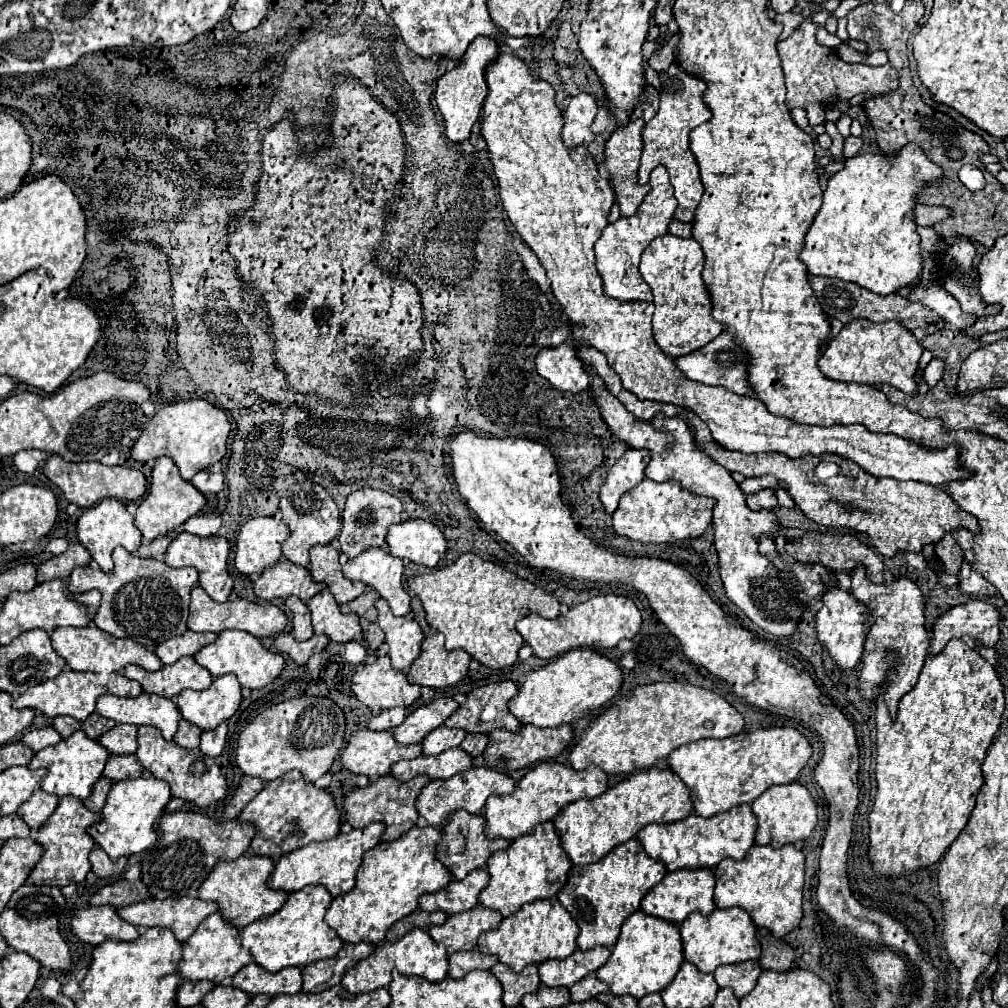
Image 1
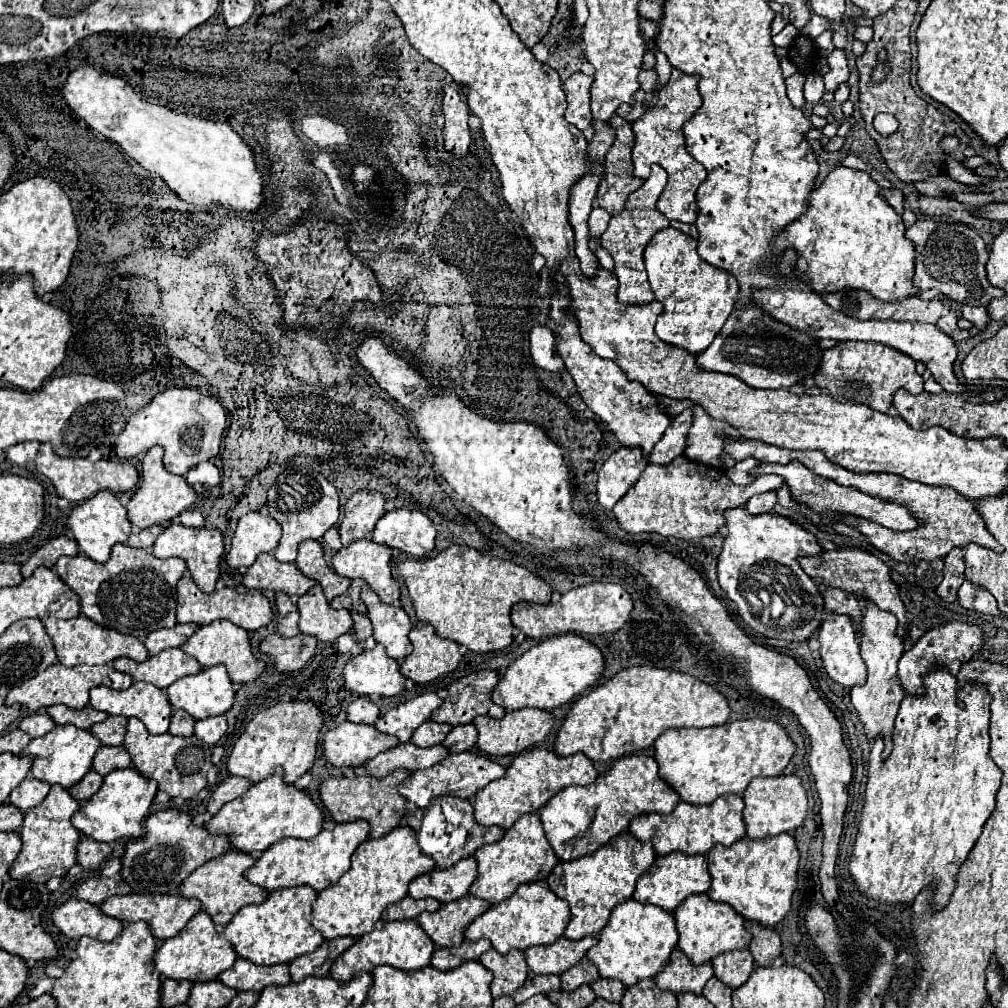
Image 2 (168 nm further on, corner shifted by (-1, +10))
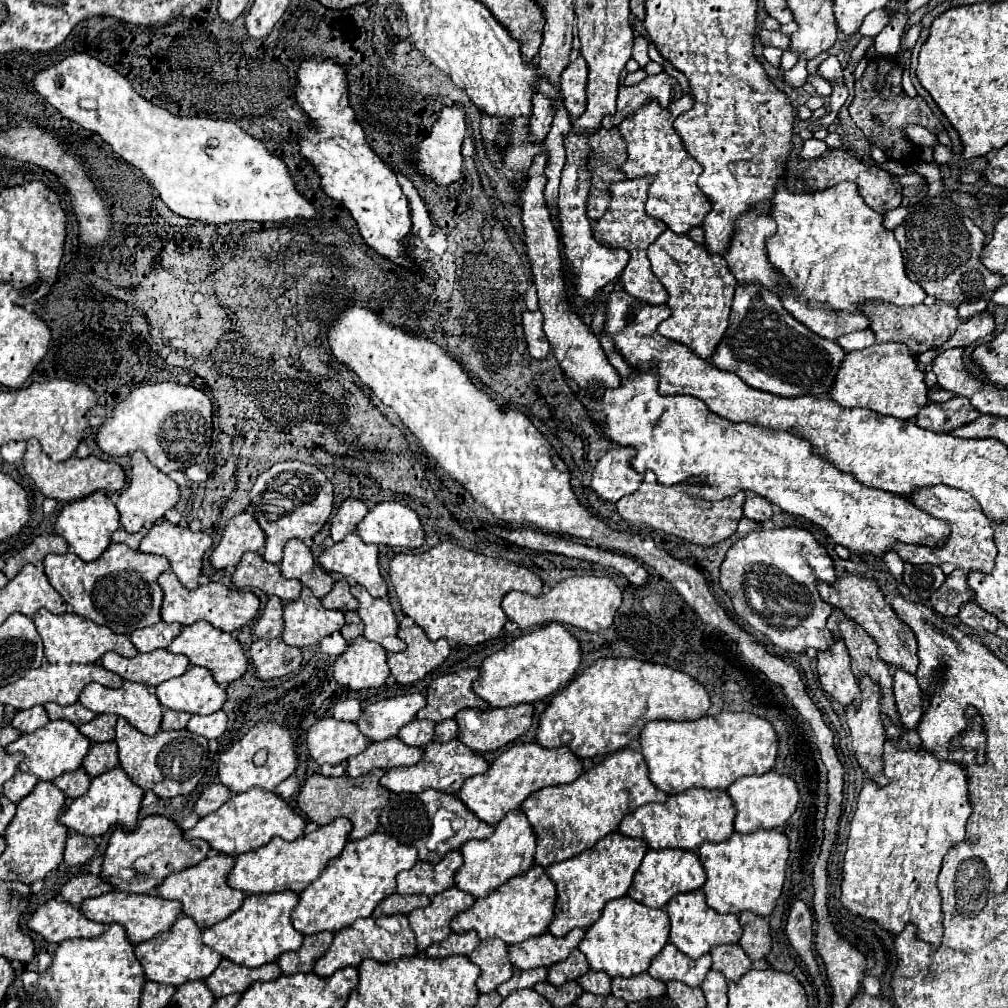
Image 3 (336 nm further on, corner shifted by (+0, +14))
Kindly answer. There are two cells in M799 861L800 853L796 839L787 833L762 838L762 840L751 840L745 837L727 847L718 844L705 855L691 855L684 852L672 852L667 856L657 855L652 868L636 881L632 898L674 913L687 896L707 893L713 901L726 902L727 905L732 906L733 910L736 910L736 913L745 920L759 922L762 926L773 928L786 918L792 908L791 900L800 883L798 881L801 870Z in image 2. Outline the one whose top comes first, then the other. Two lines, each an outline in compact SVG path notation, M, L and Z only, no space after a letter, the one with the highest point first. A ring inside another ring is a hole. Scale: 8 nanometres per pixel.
M790 834L751 840L741 838L732 846L714 846L705 854L711 885L707 896L715 902L726 902L745 920L773 928L786 918L792 908L792 897L799 886L800 853Z
M672 852L667 856L657 855L652 868L636 881L632 898L644 904L653 904L674 913L676 908L692 894L707 893L711 885L708 862L705 855L691 855L684 852Z

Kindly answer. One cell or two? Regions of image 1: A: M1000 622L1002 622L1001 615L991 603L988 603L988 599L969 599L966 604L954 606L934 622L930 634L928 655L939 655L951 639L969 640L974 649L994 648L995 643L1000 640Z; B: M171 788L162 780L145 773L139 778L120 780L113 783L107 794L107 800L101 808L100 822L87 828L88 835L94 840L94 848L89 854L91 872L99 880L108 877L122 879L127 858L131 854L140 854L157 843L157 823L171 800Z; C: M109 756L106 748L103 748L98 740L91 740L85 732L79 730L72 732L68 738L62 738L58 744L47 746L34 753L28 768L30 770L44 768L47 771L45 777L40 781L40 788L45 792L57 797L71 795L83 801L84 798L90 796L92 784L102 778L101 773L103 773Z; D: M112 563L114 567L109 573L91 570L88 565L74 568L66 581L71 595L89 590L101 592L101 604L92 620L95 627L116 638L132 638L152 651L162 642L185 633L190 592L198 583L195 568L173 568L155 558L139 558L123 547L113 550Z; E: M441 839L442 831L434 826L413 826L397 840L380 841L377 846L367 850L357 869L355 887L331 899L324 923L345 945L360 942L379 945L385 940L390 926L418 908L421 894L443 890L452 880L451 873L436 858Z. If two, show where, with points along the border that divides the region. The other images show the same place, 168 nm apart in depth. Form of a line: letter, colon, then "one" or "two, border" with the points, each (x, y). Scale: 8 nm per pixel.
A: one
B: two, border (94, 845), (98, 845), (112, 858), (121, 855), (128, 856)
C: one
D: one
E: one

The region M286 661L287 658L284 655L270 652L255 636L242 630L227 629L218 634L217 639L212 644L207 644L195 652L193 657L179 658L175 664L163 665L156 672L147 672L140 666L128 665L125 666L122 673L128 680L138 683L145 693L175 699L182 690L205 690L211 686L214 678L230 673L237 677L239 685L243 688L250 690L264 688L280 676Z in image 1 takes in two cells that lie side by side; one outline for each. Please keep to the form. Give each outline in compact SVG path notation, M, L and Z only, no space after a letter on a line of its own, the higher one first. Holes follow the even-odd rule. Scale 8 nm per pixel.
M235 629L223 630L212 644L200 648L192 658L196 664L206 668L212 677L217 678L223 674L232 673L237 677L240 686L250 690L261 689L271 684L280 676L287 661L284 655L267 650L260 639L245 631Z
M191 656L179 658L173 665L163 665L156 672L147 672L140 666L128 665L122 673L128 680L138 683L143 692L169 699L175 699L185 689L205 690L214 680L211 673L196 664Z

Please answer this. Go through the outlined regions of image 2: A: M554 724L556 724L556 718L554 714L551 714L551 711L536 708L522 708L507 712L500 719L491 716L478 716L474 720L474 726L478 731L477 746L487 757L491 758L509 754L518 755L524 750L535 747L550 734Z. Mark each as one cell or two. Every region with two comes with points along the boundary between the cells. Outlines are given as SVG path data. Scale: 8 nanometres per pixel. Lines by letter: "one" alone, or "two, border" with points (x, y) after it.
A: one

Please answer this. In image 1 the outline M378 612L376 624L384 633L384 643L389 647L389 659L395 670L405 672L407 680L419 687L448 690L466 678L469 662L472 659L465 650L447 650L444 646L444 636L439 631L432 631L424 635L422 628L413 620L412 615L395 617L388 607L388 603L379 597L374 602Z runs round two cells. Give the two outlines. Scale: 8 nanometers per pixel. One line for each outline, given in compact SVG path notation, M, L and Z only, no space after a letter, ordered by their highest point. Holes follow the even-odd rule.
M379 597L374 602L374 606L378 612L376 624L383 630L384 643L389 647L391 666L401 672L408 671L419 656L426 635L411 614L395 617L383 598Z
M439 631L426 635L419 656L406 671L407 680L419 687L448 690L466 678L471 660L468 652L447 650Z

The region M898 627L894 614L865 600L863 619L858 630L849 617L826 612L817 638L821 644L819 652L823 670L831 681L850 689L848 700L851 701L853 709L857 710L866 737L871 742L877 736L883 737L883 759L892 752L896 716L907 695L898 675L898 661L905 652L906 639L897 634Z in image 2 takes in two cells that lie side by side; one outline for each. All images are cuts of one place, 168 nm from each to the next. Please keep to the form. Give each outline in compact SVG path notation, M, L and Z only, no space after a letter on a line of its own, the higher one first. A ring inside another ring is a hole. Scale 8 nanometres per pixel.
M865 600L863 619L860 622L857 636L859 638L860 655L868 669L865 684L853 686L850 689L848 700L853 709L857 710L859 720L863 724L866 737L873 742L875 737L881 736L884 740L883 759L892 752L892 734L894 724L902 700L907 695L898 675L898 661L905 652L906 639L897 634L899 624L896 616L881 610L871 601Z
M825 613L825 618L819 627L820 633L817 640L820 642L820 656L822 659L823 670L827 676L845 689L853 686L865 684L868 669L862 655L860 655L859 638L857 628L850 621L849 617L837 613Z

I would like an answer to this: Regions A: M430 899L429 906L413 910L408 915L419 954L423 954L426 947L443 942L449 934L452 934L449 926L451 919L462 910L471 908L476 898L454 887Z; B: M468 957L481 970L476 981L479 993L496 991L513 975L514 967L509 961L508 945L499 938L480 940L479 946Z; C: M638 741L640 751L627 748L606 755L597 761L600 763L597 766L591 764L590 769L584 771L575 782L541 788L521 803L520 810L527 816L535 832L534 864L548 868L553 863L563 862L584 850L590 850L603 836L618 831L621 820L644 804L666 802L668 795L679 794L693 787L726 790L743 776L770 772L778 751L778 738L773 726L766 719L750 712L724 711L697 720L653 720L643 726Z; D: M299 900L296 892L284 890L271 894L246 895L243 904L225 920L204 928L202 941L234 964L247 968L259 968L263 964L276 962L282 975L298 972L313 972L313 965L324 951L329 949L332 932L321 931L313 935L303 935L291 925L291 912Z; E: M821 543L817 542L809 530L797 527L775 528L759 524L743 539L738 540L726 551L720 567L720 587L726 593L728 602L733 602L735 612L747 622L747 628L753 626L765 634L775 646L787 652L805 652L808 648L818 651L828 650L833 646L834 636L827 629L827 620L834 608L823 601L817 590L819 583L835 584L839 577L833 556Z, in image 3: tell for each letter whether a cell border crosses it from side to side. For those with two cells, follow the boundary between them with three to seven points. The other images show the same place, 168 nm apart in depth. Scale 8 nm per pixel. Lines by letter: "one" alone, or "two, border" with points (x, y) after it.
A: one
B: one
C: two, border (640, 751), (646, 766), (648, 779), (668, 794)
D: two, border (304, 935), (302, 944), (297, 950), (285, 951), (276, 961)
E: one

